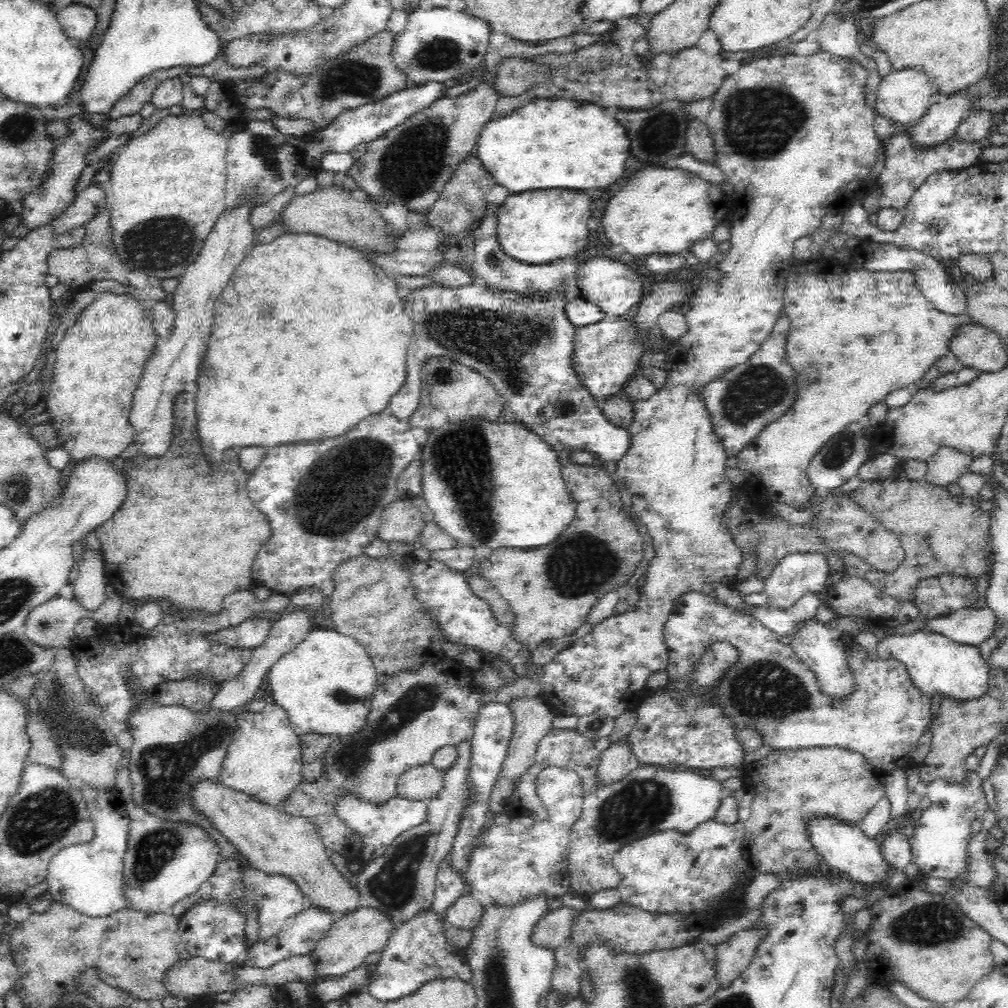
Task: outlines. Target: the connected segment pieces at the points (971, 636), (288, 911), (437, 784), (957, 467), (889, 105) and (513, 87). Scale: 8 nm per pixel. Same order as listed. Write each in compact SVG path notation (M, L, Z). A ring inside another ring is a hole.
M970 606L955 610L954 612L948 613L946 616L928 619L922 629L936 631L960 644L980 646L982 642L986 642L988 638L993 638L994 634L1000 630L1000 619L998 619L998 615L994 613L994 610L990 609L988 606L978 609Z
M249 869L244 876L247 896L258 905L260 911L260 941L270 939L295 914L304 910L304 896L292 880L278 874L264 874Z
M432 762L405 770L396 782L396 796L430 800L444 788L444 774Z
M943 447L931 458L925 460L927 471L925 480L934 486L946 486L956 484L958 478L970 471L973 458L958 452L958 450Z
M912 67L900 72L891 70L887 76L883 77L877 88L874 111L878 115L888 117L900 128L908 128L927 112L932 94L933 88L926 73Z
M506 58L498 64L498 78L492 83L502 97L522 96L536 81L545 79L545 68L523 62L520 58Z

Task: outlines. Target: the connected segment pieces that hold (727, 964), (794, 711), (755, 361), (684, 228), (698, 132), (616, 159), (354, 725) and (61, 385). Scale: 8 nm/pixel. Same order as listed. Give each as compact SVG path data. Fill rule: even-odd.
M757 926L740 930L714 947L716 962L713 966L721 988L728 988L728 985L750 966L758 946L770 934L769 926Z
M697 592L682 594L676 600L674 610L670 613L666 626L664 626L664 635L666 635L668 649L671 650L671 660L666 668L668 671L666 689L670 691L672 697L683 695L683 682L691 671L691 664L700 660L704 647L708 643L724 639L739 648L740 661L734 668L730 668L726 672L726 678L718 686L720 705L724 707L726 717L734 719L736 730L754 727L764 735L763 744L774 749L848 747L864 755L880 773L888 774L896 767L907 769L916 765L912 753L918 746L918 740L930 730L930 724L934 722L933 696L922 692L914 685L904 662L893 657L884 660L879 658L876 653L868 654L868 650L862 648L858 641L850 635L845 635L841 642L843 643L844 661L846 661L845 668L853 680L853 691L850 691L845 697L836 698L820 690L816 673L803 664L793 648L788 644L783 644L774 631L766 628L758 618L744 616L738 608L724 605L724 601L712 602Z
M788 315L778 317L768 338L747 362L734 366L701 391L711 412L714 433L723 443L728 456L740 454L740 450L744 450L744 446L757 436L763 426L784 415L794 402L794 372L785 357L790 327Z
M646 168L638 172L616 196L610 198L606 212L602 216L604 230L608 240L614 246L622 246L632 256L650 256L687 253L689 246L697 240L710 239L716 226L722 222L720 215L716 217L716 205L708 197L712 192L712 184L697 174L666 168Z
M690 116L690 124L686 130L686 150L694 155L700 162L716 166L716 149L713 138L704 122Z
M535 98L517 108L510 115L490 120L480 132L473 151L498 185L506 187L510 194L546 188L568 188L568 190L590 190L608 188L626 170L630 158L630 138L626 128L610 118L598 103L567 98Z
M316 628L312 629L311 632L307 632L306 638L303 638L293 649L294 650L290 650L290 652L282 654L276 662L272 663L272 666L269 666L267 672L268 686L270 686L270 692L272 692L268 699L287 714L289 721L293 724L294 732L298 736L306 733L324 733L331 736L340 735L340 737L343 737L354 734L357 730L360 730L361 726L364 724L365 716L368 714L369 704L371 703L372 695L376 688L376 671L375 668L373 668L372 661L370 661L368 655L366 655L366 651L364 651L364 647L355 638L352 638L350 635L342 634L336 629Z
M100 292L79 316L78 322L70 327L54 350L55 363L46 413L48 422L58 433L60 448L66 450L74 462L89 456L100 456L111 461L122 457L134 440L133 428L128 426L132 390L140 380L140 372L152 354L158 334L147 305L127 293Z

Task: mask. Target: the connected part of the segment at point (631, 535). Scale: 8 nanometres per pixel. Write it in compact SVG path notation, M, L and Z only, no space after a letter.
M576 463L574 466L561 468L561 475L576 506L576 517L564 530L564 536L558 538L552 546L540 546L534 550L493 550L488 558L477 560L469 572L473 576L487 580L501 600L509 606L509 612L513 616L513 621L507 626L509 636L519 644L522 653L528 655L532 655L544 642L562 637L573 638L574 631L586 623L590 610L596 606L600 598L612 590L622 591L643 560L644 538L638 533L638 527L629 514L624 512L620 493L606 468L592 468Z

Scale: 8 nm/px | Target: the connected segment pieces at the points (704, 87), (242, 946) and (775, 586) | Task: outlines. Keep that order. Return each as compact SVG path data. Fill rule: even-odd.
M688 47L672 54L672 59L668 65L668 76L665 83L674 90L676 98L681 101L691 102L711 98L720 88L727 74L721 69L720 63L725 54L718 56L708 56L698 47Z
M200 903L192 906L184 917L179 919L179 936L190 957L204 957L207 960L220 960L234 968L244 965L249 946L244 938L246 921L229 904Z
M793 552L783 556L782 560L774 565L773 571L764 580L764 592L768 595L769 605L786 610L806 591L814 591L822 596L826 588L826 580L832 573L826 557L822 552Z

